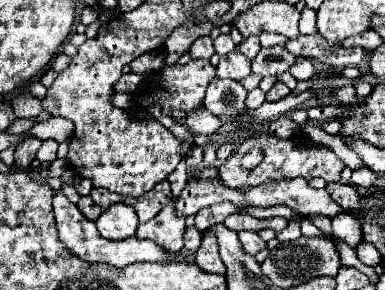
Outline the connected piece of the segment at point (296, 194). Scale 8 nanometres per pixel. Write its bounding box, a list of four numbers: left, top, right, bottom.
[240,178,346,218]

